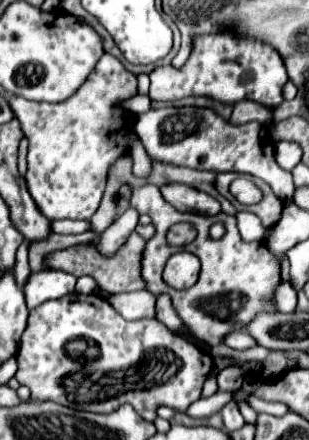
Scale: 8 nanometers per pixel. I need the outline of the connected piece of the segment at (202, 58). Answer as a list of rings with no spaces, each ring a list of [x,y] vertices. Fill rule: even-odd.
[[[231,30],[197,38],[193,52],[183,68],[175,70],[171,66],[159,66],[149,76],[151,76],[149,98],[153,100],[211,96],[221,102],[253,100],[269,108],[275,108],[283,100],[281,88],[287,82],[283,60],[271,46],[249,38],[239,38]]]

